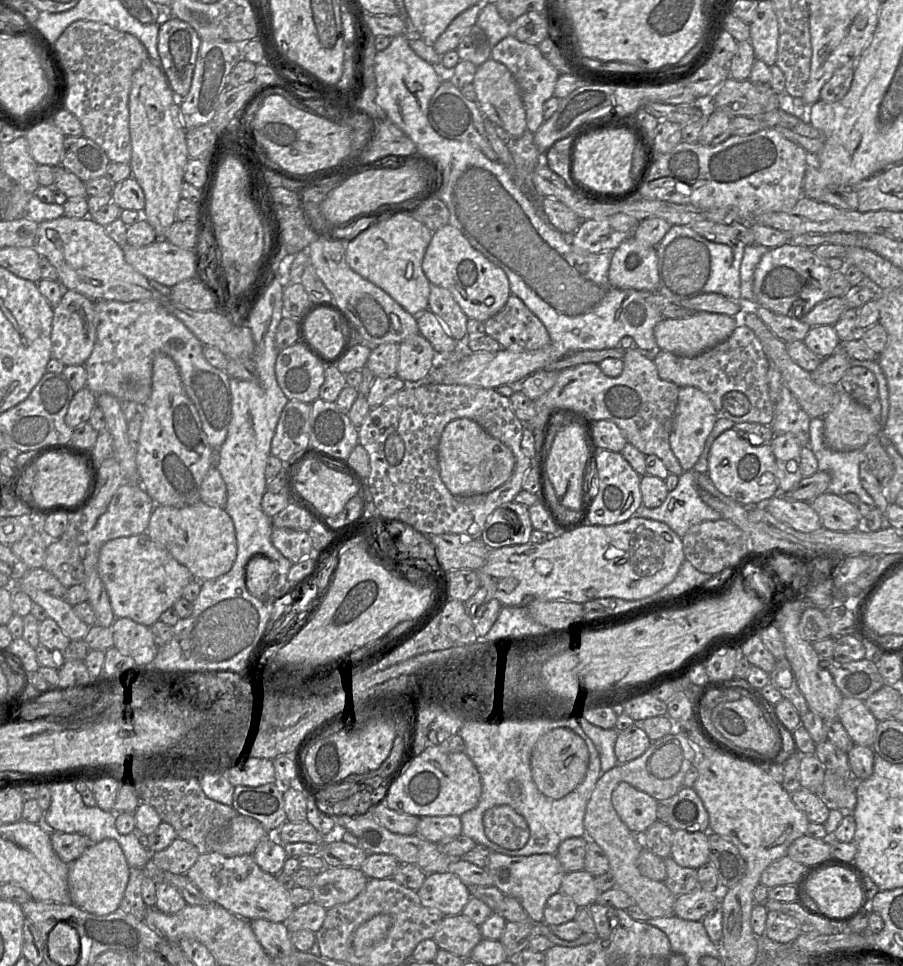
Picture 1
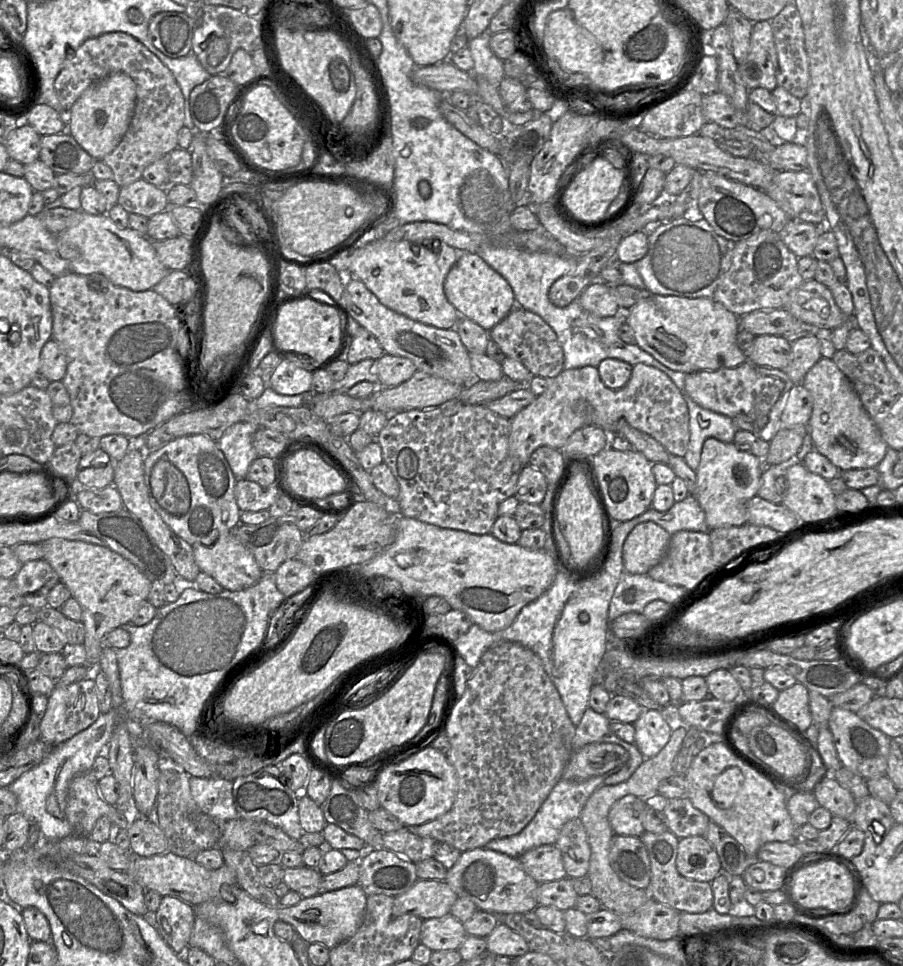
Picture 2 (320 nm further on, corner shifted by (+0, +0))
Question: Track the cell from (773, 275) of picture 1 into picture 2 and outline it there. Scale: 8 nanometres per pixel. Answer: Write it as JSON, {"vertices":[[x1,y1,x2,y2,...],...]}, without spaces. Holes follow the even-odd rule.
{"vertices":[[763,230,736,243,732,265,725,273,712,298,740,317,755,310,782,308,787,302,789,293,803,282,798,272,798,257,782,242,778,232]]}

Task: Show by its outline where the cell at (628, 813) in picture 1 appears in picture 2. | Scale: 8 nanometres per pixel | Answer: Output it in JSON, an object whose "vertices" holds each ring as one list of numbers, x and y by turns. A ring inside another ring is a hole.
{"vertices":[[626,795,610,809,608,819,615,835,641,837,645,833,642,812,646,808,645,799]]}

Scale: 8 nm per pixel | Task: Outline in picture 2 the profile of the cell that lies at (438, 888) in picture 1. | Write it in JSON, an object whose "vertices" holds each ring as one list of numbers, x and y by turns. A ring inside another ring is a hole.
{"vertices":[[418,879,405,893,394,897,393,914,411,914,422,920,450,914,458,895,445,880]]}

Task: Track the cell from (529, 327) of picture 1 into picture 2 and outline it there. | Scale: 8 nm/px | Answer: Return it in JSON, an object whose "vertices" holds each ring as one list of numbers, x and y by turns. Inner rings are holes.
{"vertices":[[518,305,489,331,489,337,507,357,521,362,533,376,554,378,564,370,564,353,556,333,540,316]]}

